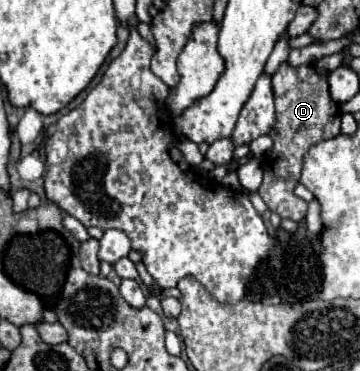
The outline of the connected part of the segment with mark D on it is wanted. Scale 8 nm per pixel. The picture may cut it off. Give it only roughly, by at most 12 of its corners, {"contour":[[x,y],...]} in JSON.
{"contour":[[314,66],[272,76],[274,146],[258,194],[300,222],[304,154],[340,134],[340,106]]}

